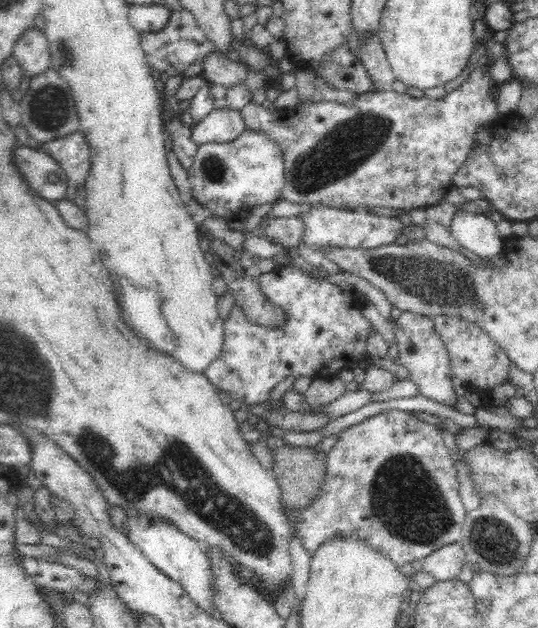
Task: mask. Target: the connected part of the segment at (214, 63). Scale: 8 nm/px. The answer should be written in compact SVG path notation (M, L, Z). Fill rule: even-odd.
M218 51L209 54L202 62L203 73L210 83L221 84L225 88L233 88L243 84L250 68L241 61L233 61Z

